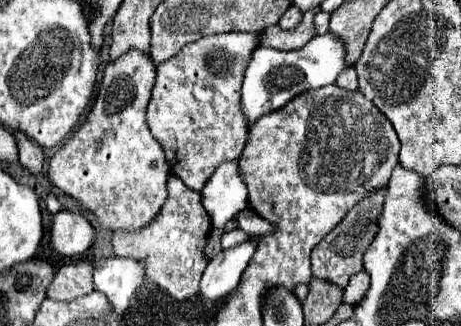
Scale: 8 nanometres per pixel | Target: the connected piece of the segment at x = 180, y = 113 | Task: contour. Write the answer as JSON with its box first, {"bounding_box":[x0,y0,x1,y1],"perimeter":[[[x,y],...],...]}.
{"bounding_box":[147,33,263,191],"perimeter":[[[219,33],[201,37],[195,43],[185,45],[173,59],[157,65],[157,77],[147,107],[147,123],[153,137],[165,151],[171,173],[175,173],[185,185],[199,191],[207,185],[207,177],[223,163],[241,157],[241,151],[247,141],[249,121],[239,105],[239,89],[243,83],[243,73],[261,45],[263,33]]]}

